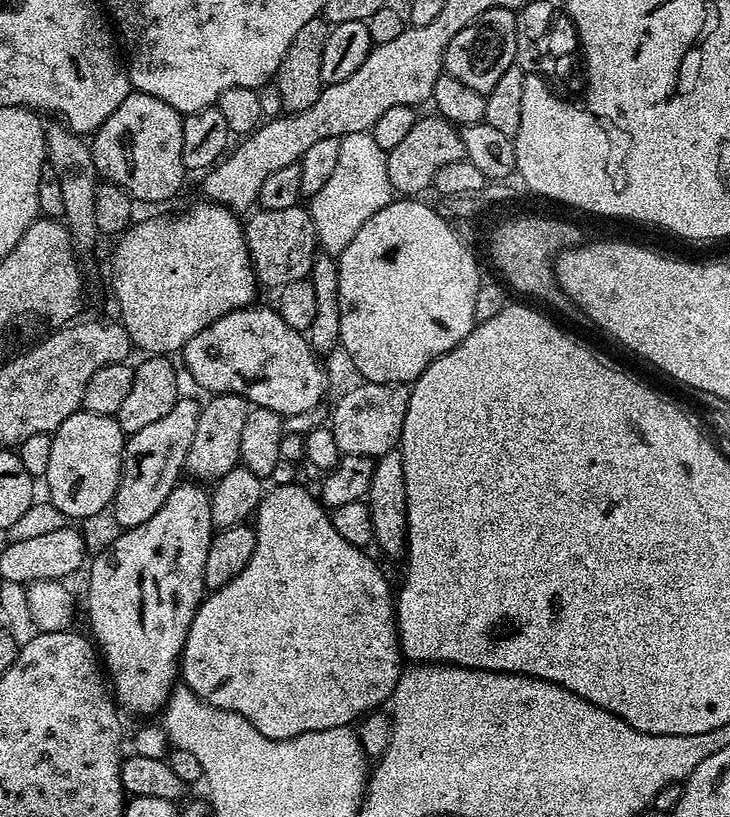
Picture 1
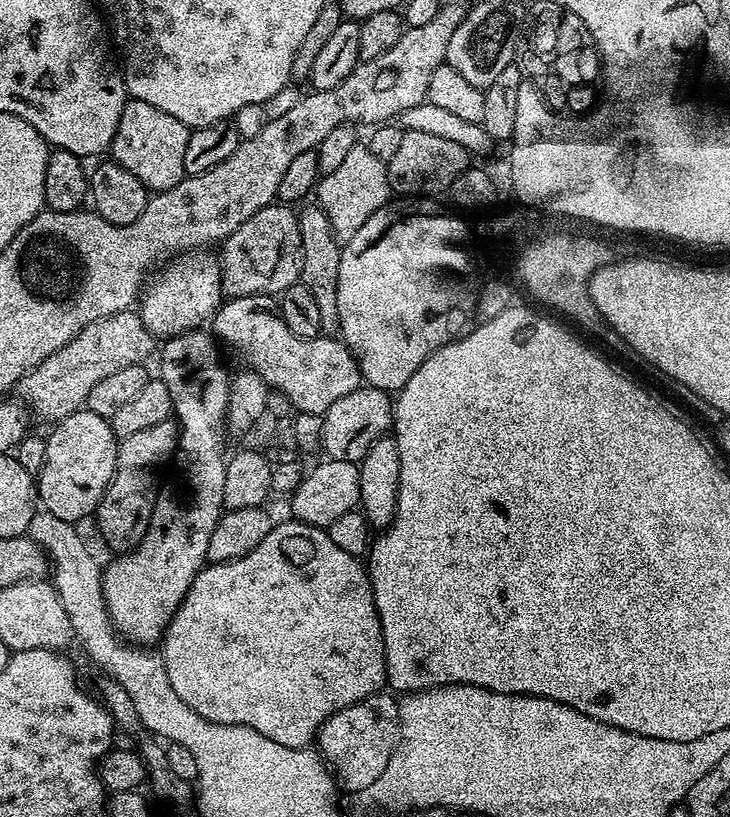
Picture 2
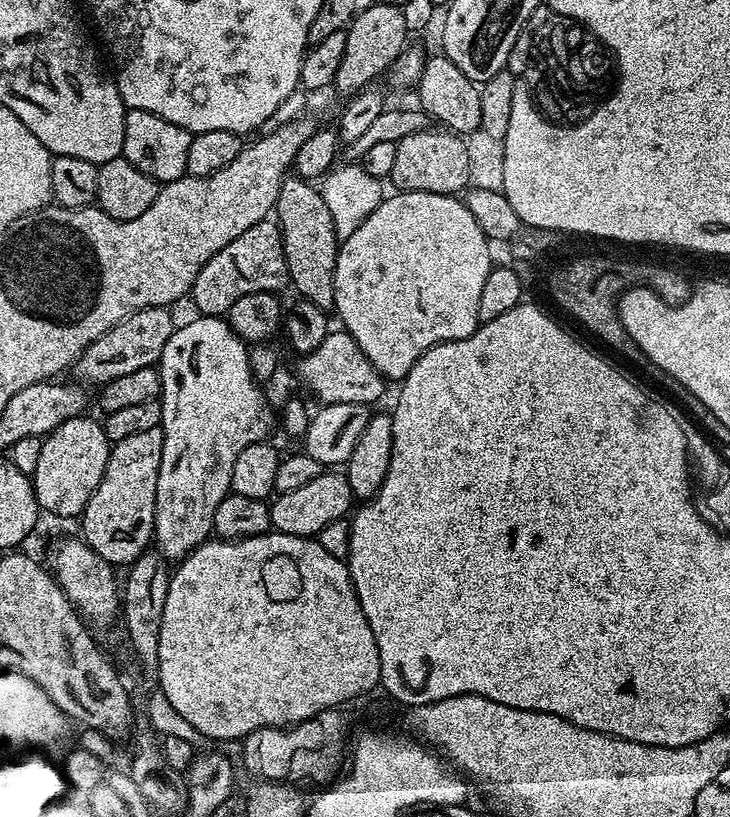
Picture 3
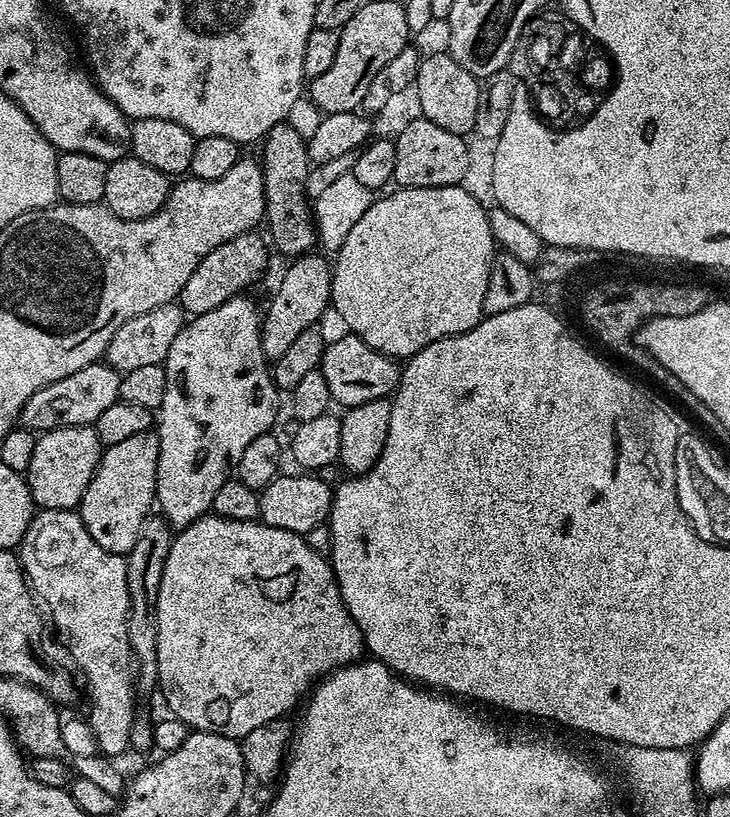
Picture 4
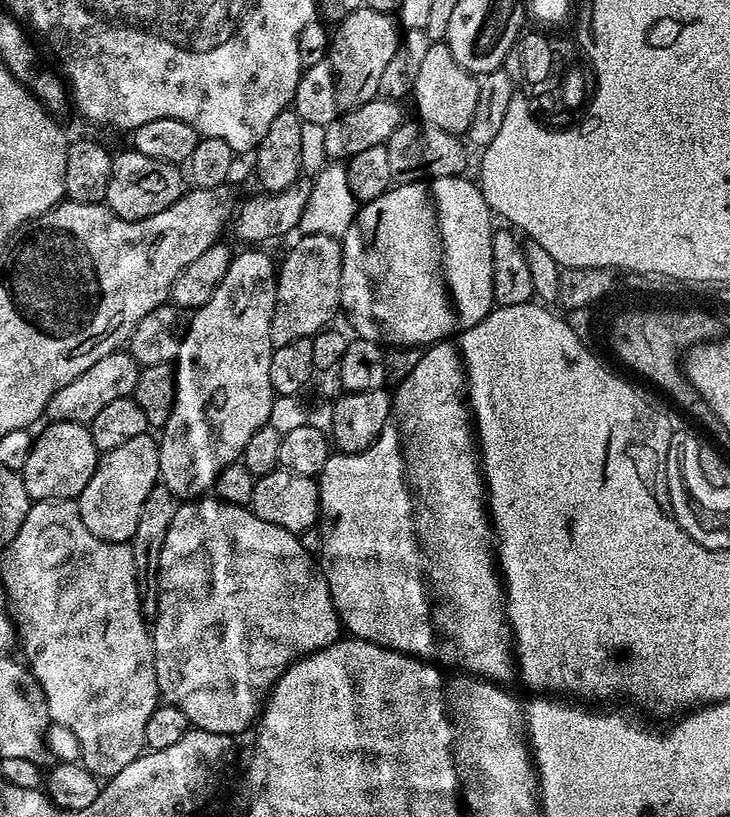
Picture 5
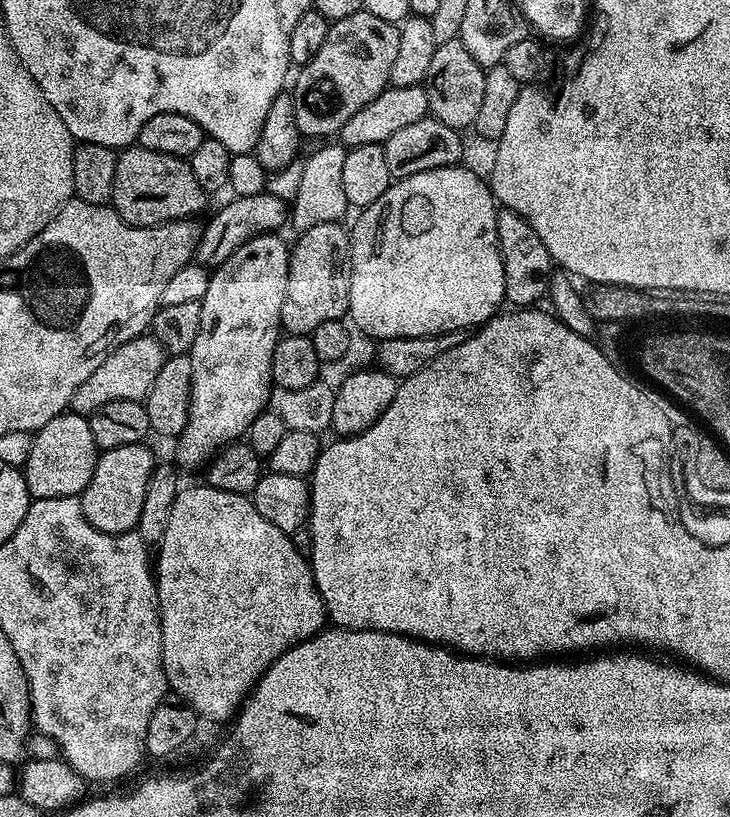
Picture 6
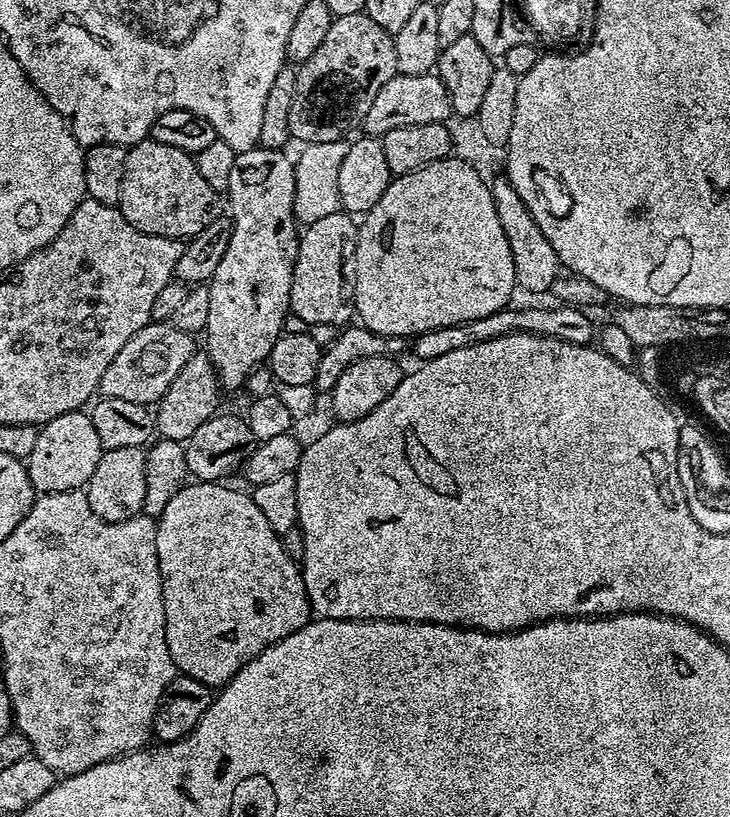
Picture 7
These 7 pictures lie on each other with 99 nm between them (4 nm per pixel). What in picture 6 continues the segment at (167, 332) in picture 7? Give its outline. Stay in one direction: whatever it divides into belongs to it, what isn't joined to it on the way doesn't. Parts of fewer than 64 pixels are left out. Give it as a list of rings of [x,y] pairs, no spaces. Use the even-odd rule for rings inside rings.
[[[155,335],[136,336],[130,342],[114,349],[110,358],[106,358],[106,362],[102,362],[102,366],[98,366],[98,370],[94,370],[94,374],[90,374],[90,378],[86,378],[82,386],[78,386],[70,405],[71,411],[77,414],[91,414],[106,406],[106,402],[143,401],[150,386],[154,386],[154,378],[158,378],[158,370],[162,370],[165,359],[164,348]]]

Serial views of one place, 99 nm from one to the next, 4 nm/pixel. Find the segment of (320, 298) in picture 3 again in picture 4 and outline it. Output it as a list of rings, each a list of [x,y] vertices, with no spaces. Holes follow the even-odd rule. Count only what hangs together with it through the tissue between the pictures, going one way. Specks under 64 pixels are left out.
[[[287,122],[271,128],[262,141],[264,153],[258,156],[258,163],[262,170],[264,179],[264,214],[266,225],[268,224],[267,235],[270,237],[270,244],[287,258],[307,256],[317,247],[316,222],[313,209],[310,207],[306,182],[308,181],[308,142],[294,130]]]

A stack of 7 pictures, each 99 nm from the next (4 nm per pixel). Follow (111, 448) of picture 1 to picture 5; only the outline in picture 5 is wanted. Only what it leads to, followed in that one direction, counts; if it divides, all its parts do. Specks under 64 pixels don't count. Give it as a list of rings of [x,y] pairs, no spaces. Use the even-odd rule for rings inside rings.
[[[62,422],[58,426],[48,427],[52,428],[46,429],[44,432],[44,436],[37,435],[35,437],[32,449],[30,450],[30,462],[26,462],[26,466],[24,467],[22,473],[24,477],[24,485],[26,486],[26,490],[28,491],[29,501],[35,502],[38,500],[76,500],[78,493],[81,492],[84,488],[84,484],[86,482],[90,482],[90,478],[92,477],[92,470],[94,467],[94,449],[92,447],[92,433],[87,427],[77,426],[74,422]]]

